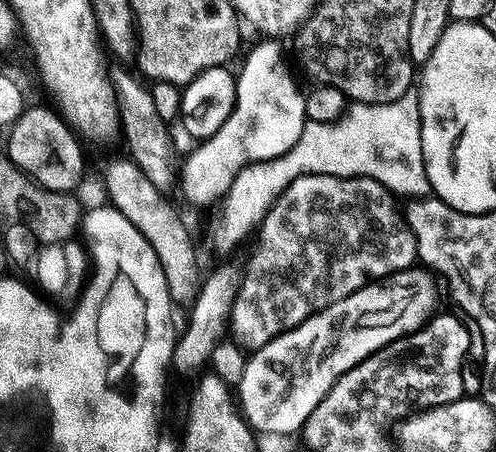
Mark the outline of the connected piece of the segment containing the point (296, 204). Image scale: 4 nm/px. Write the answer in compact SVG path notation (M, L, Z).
M301 175L294 179L264 215L257 232L258 248L250 264L245 264L238 295L230 311L229 320L244 339L243 346L248 349L263 347L277 335L300 325L308 316L336 301L350 298L367 283L415 266L418 259L416 237L397 202L399 200L389 189L372 179L328 175Z

